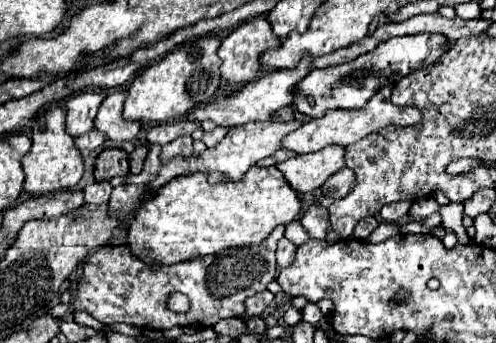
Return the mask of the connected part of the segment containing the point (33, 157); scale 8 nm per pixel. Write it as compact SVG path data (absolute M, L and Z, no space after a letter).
M61 107L49 109L45 115L41 115L35 121L31 141L33 141L31 151L23 157L25 191L29 195L39 197L59 189L71 189L79 183L79 179L83 177L83 159L81 153L75 151L73 139L65 131L65 113Z

